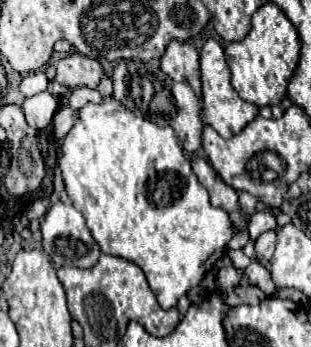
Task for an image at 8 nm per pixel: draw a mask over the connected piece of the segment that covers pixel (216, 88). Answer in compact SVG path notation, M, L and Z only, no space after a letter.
M213 38L207 40L201 48L201 82L203 82L201 118L203 118L203 124L209 124L223 138L231 138L231 136L239 134L259 112L255 104L249 104L239 98L239 94L233 90L229 78L231 78L231 72L229 72L221 44Z

